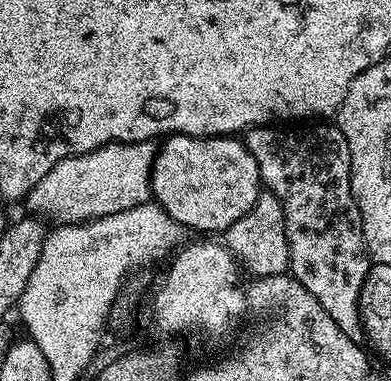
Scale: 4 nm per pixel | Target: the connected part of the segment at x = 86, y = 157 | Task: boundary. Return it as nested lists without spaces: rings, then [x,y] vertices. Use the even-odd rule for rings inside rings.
[[[152,140],[108,142],[104,146],[99,146],[97,150],[91,150],[85,154],[72,154],[58,164],[54,164],[54,168],[50,168],[50,172],[46,172],[46,176],[42,176],[38,184],[34,184],[34,188],[28,193],[26,205],[32,209],[29,211],[37,215],[49,214],[50,217],[57,218],[55,221],[60,224],[91,222],[94,218],[140,206],[152,198],[152,166],[156,163],[157,149],[157,143]]]

